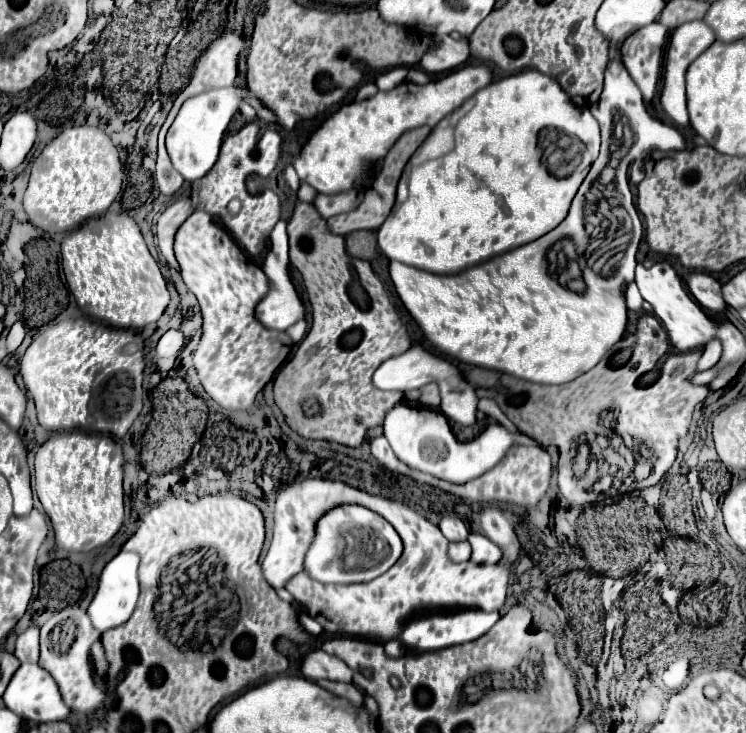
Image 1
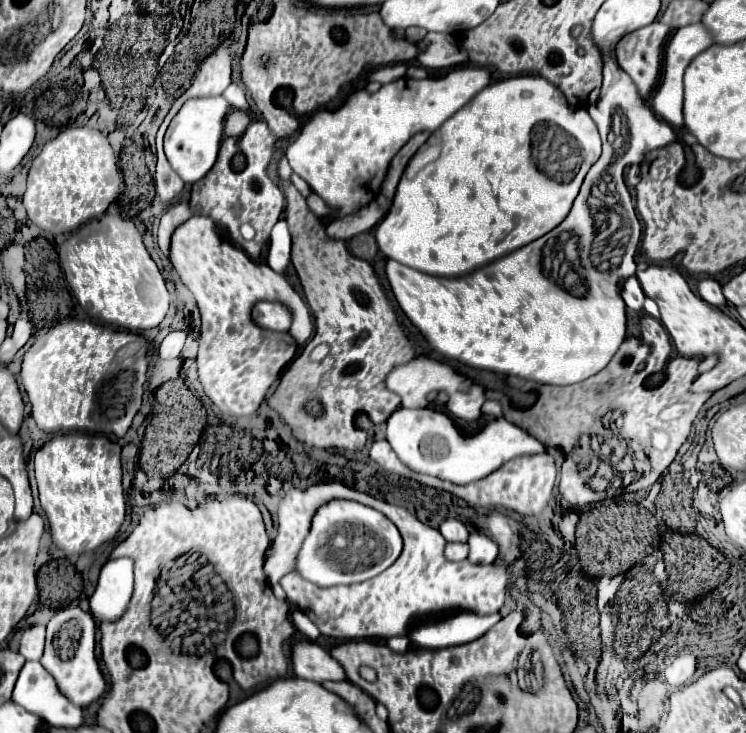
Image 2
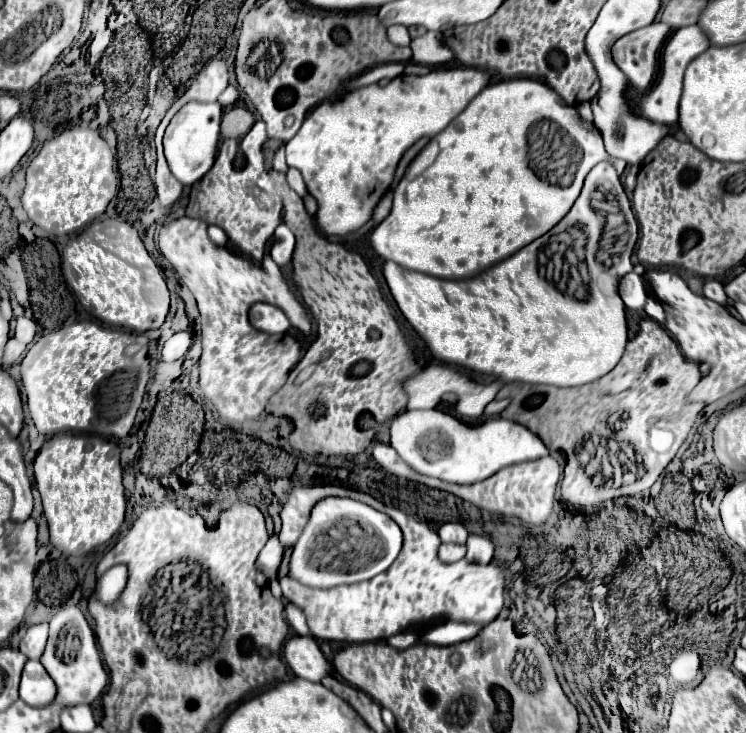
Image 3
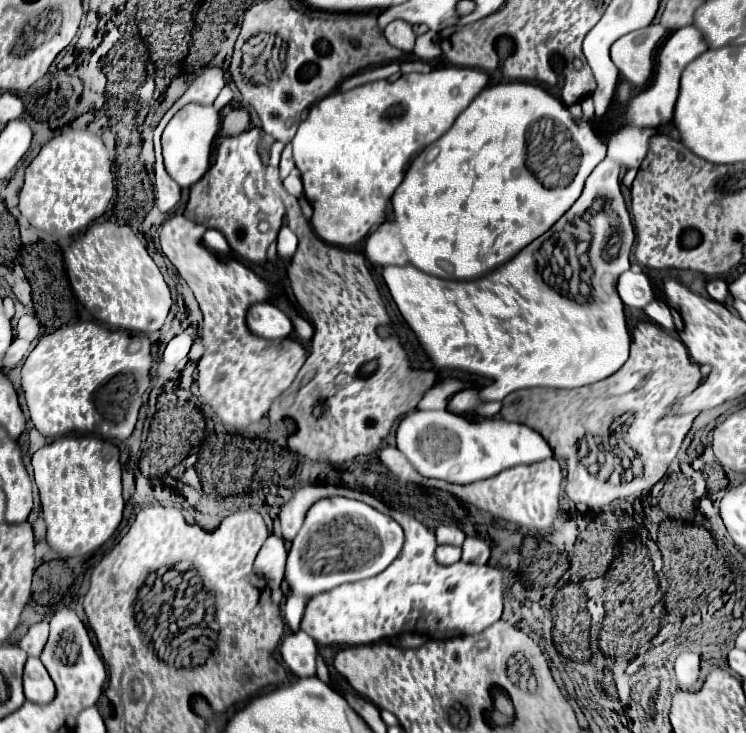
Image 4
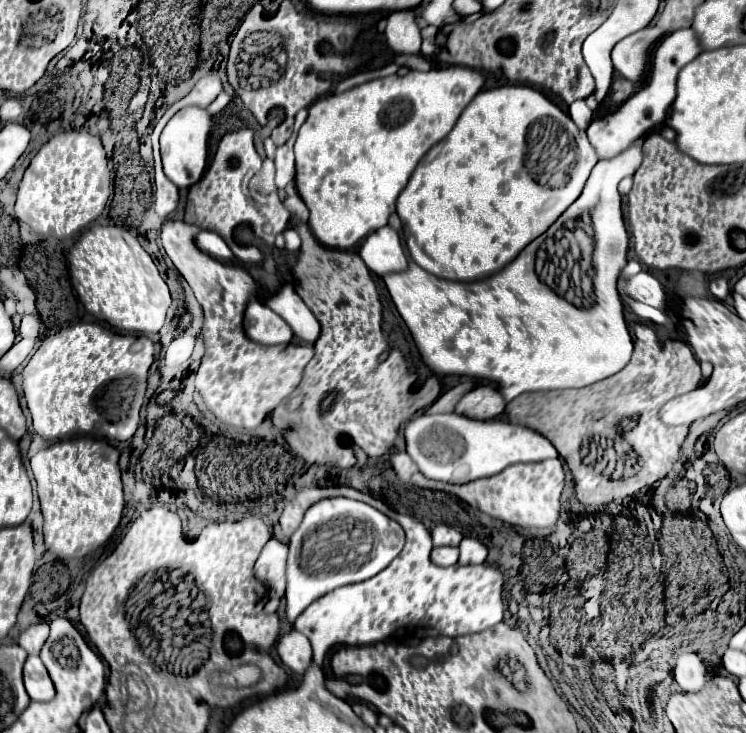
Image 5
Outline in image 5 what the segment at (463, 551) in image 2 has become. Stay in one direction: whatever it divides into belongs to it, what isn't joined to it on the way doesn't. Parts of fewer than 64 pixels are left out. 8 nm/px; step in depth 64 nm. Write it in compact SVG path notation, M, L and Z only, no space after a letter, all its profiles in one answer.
M442 546L442 548L434 548L432 550L432 562L438 566L452 566L458 562L458 548L450 548L450 546Z

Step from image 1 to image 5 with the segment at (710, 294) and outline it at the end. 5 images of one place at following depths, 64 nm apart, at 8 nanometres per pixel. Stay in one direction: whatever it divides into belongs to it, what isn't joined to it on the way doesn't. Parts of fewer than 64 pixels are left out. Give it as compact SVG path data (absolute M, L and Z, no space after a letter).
M714 278L710 282L710 292L716 300L724 300L728 294L730 294L730 286L726 282L726 278Z

